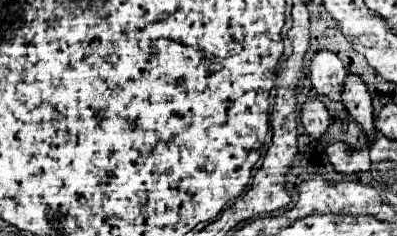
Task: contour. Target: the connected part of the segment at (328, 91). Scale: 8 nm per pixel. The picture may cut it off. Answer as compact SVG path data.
M322 49L316 51L310 59L310 81L320 95L328 95L330 99L340 99L342 83L346 77L344 63L336 57L336 53Z

